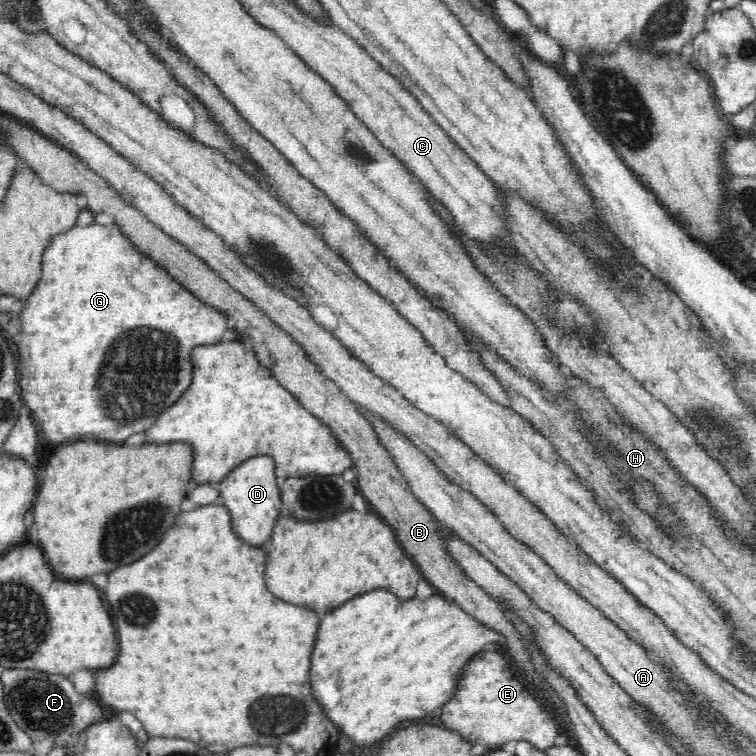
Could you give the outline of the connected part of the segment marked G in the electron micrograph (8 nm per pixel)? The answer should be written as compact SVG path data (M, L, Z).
M118 223L110 225L94 224L76 225L68 232L57 234L48 244L42 258L42 274L34 292L25 301L26 310L22 312L22 340L18 342L20 350L20 390L26 407L30 408L32 418L40 422L42 434L46 442L62 442L62 440L78 440L78 438L104 438L104 440L126 440L136 432L146 432L160 418L164 410L176 404L182 394L188 390L194 377L192 366L192 350L198 346L215 344L230 329L229 315L216 309L196 297L191 290L168 273L164 265L156 259L148 257L133 243Z

